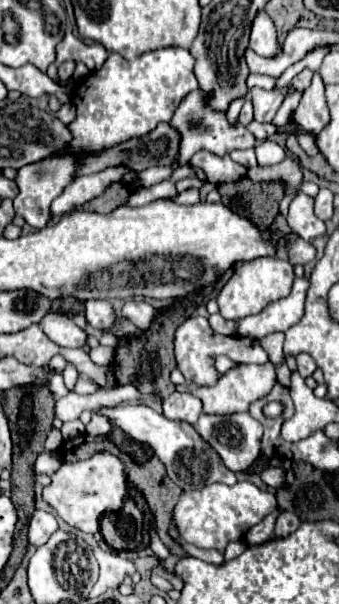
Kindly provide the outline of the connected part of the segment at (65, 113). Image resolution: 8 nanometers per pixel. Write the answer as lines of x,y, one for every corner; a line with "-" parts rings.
68,102
68,104
64,104
64,106
60,108
60,112
56,112
54,116
58,116
64,124
70,124
70,122
76,118
76,106
74,106
72,102

